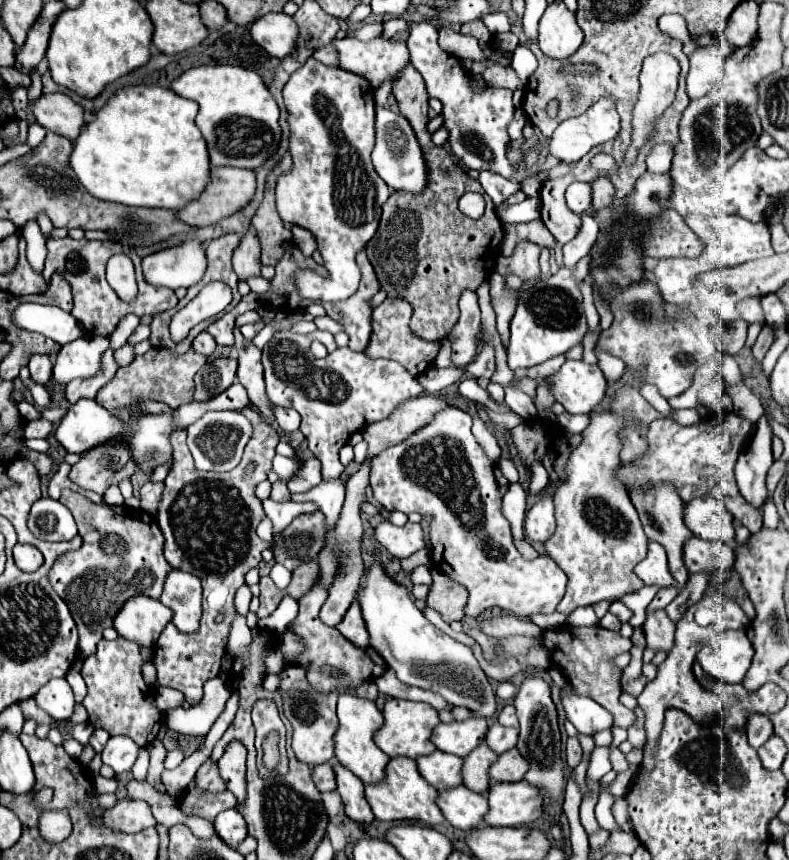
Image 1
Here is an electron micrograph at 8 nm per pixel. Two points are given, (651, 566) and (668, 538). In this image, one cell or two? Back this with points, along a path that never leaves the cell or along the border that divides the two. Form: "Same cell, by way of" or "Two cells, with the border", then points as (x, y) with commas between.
Two cells, with the border (649, 541), (655, 541), (656, 543), (660, 543), (660, 545), (664, 547), (665, 552), (667, 553), (668, 567), (671, 576), (675, 579), (676, 585)

